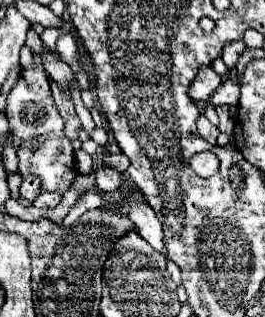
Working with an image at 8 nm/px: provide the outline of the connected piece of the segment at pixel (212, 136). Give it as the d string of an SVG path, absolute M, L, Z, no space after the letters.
M199 115L199 119L197 119L197 129L199 129L199 135L201 135L205 141L209 141L209 143L215 143L215 141L217 141L219 129L213 127L213 125L205 119L205 115Z

